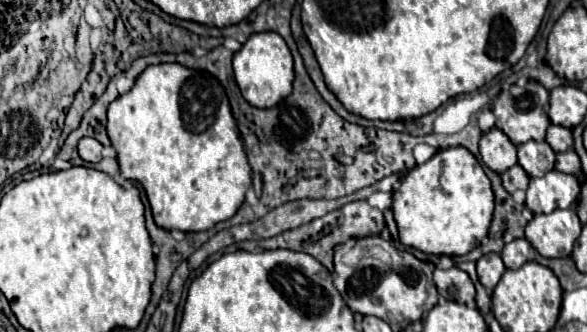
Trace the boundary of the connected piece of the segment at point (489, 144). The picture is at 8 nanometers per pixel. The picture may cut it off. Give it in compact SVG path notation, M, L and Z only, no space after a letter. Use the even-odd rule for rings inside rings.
M491 128L487 134L481 136L479 152L483 162L497 174L517 164L517 148L503 132L499 132L499 128Z

